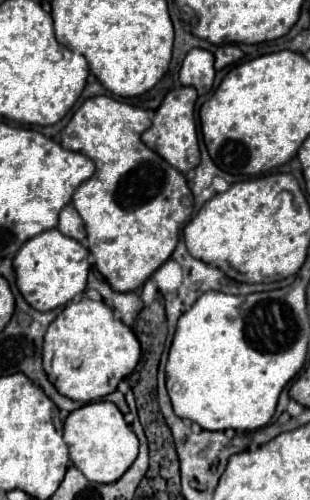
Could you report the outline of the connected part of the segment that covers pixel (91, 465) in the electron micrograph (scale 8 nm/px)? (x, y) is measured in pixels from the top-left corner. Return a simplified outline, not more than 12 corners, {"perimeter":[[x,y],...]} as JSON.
{"perimeter":[[112,402],[64,422],[70,460],[90,482],[122,478],[138,438]]}

